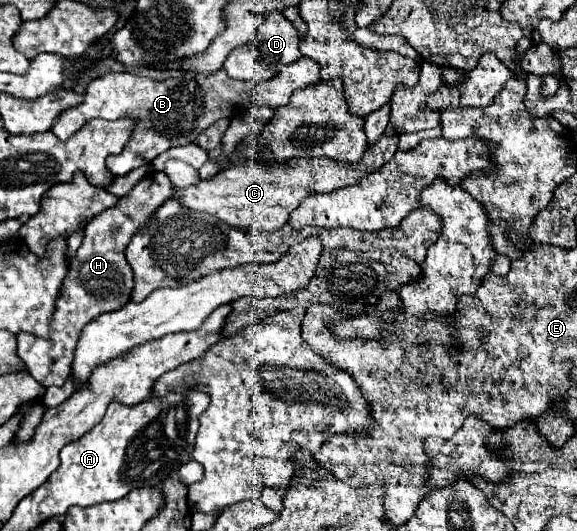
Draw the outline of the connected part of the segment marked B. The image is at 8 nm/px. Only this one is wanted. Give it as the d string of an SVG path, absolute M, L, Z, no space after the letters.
M301 57L299 61L283 67L283 71L279 71L279 75L275 75L275 79L269 79L267 83L235 81L225 73L225 69L219 69L211 75L187 71L183 77L165 81L155 81L133 73L109 73L93 79L85 91L83 103L63 111L55 121L55 127L51 129L59 139L65 141L71 137L71 131L79 131L85 121L93 117L119 119L129 115L137 119L135 131L125 149L119 155L107 159L107 169L113 175L121 177L131 169L141 167L141 163L145 161L151 163L157 155L169 151L171 147L195 143L197 135L201 135L207 127L217 123L221 117L229 117L233 105L285 105L297 89L319 83L319 79L319 65L309 57Z

